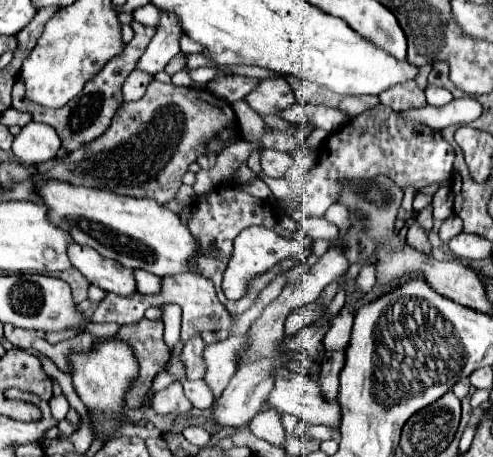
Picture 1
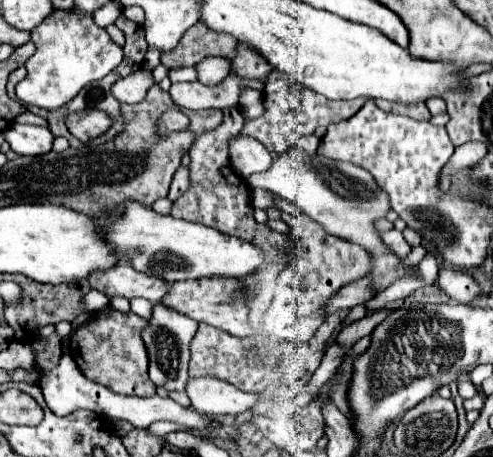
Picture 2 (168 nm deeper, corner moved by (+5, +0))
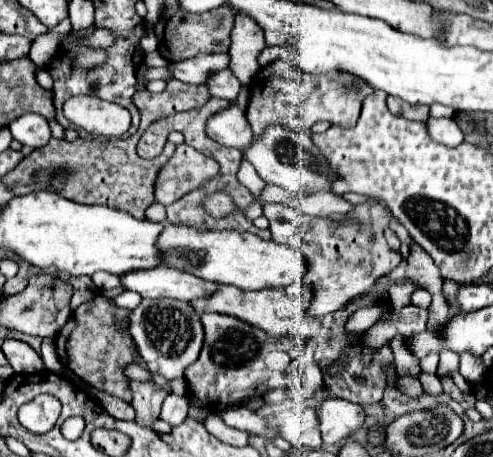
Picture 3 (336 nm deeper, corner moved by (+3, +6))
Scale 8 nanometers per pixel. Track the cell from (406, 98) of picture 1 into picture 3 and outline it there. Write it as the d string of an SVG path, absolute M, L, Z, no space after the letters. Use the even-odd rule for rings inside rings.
M402 103L400 115L406 119L414 119L414 121L426 121L428 119L428 107L426 105L408 105Z

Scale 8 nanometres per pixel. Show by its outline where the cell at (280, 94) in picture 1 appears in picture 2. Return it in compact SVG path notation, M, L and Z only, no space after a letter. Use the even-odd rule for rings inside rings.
M238 45L236 55L232 57L230 63L232 63L232 69L244 79L262 79L262 81L266 81L268 73L272 71L272 67L266 63L266 59L260 53L246 47L246 45Z

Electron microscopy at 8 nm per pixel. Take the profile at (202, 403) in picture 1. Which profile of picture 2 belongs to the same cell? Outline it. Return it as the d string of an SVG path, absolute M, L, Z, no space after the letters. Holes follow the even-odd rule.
M156 303L152 307L152 317L148 319L148 325L142 329L142 341L148 351L148 373L156 387L164 387L168 391L184 391L186 379L188 379L188 359L190 359L190 341L196 333L198 323L194 323L190 317L172 311L170 307Z

